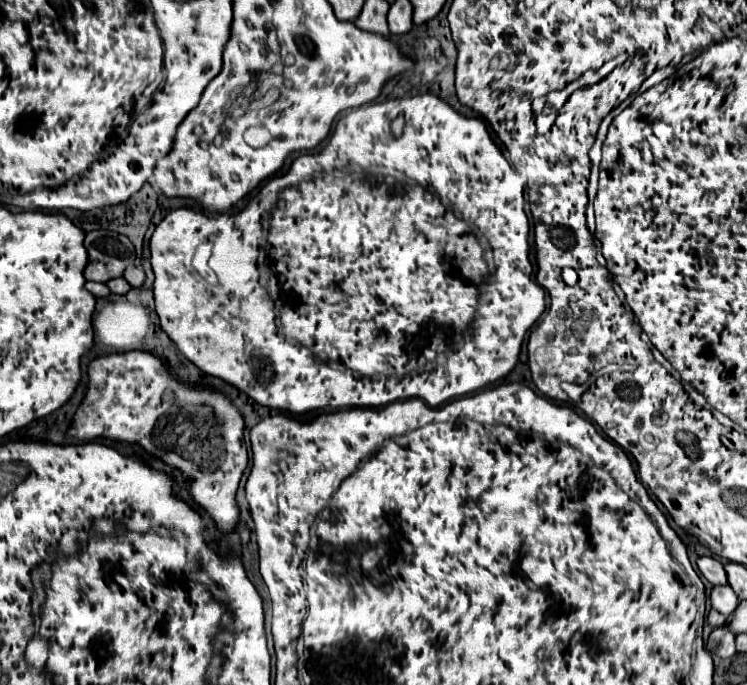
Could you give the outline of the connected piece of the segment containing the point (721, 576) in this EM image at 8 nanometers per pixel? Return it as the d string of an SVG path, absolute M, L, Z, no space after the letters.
M703 556L697 560L697 568L711 584L727 584L727 574L721 560L713 556Z

